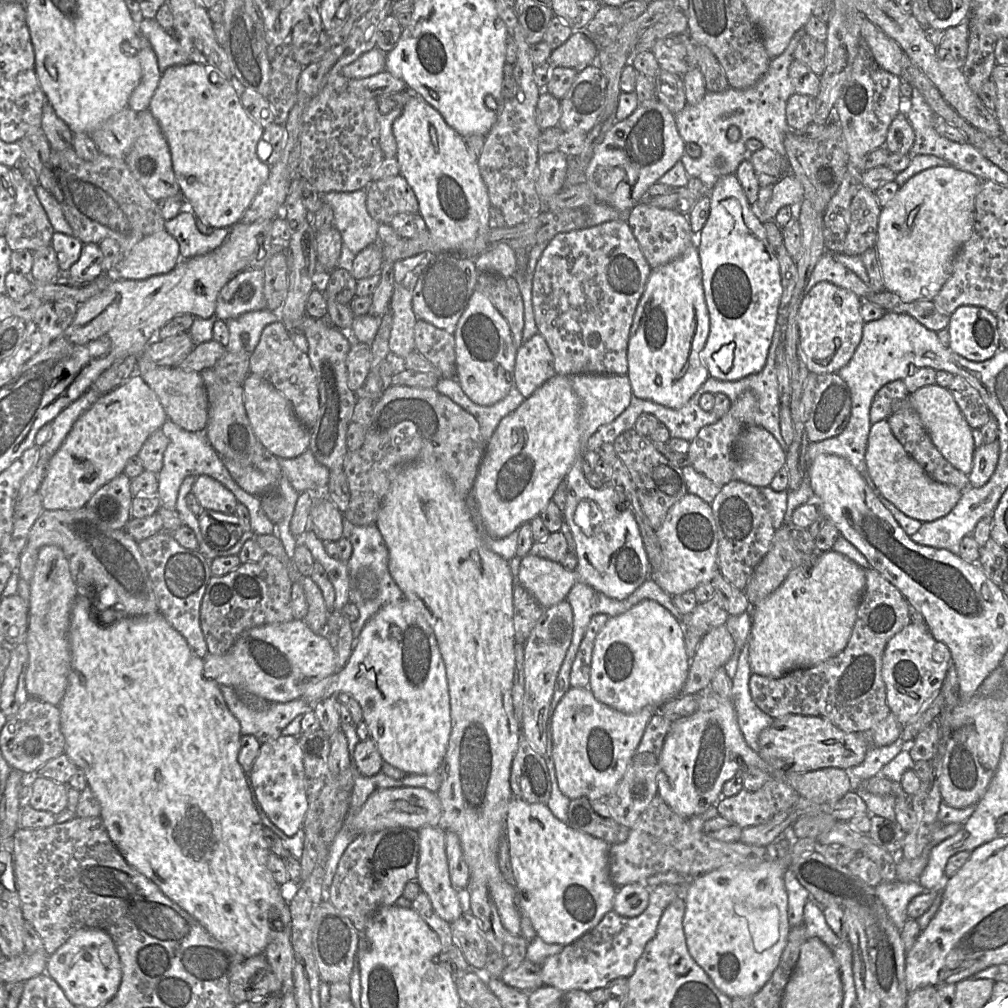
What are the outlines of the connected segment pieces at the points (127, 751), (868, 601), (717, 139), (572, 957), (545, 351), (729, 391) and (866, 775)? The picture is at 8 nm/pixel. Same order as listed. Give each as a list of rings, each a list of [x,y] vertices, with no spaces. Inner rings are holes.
[[[78,594],[71,609],[70,624],[68,629],[68,640],[71,654],[71,665],[68,674],[68,684],[65,694],[61,702],[58,704],[58,708],[60,710],[60,728],[65,739],[65,753],[68,758],[75,764],[75,766],[81,768],[84,771],[87,780],[87,786],[90,787],[100,804],[100,818],[104,823],[110,839],[116,846],[118,851],[121,853],[121,855],[124,857],[126,862],[138,872],[153,881],[169,899],[179,905],[192,917],[194,917],[217,941],[233,949],[235,952],[245,958],[264,954],[264,951],[270,941],[273,931],[284,930],[285,932],[291,932],[291,915],[289,910],[289,903],[286,901],[282,893],[282,887],[277,884],[268,868],[267,861],[271,851],[264,836],[263,823],[252,800],[251,790],[246,779],[246,773],[243,771],[241,765],[238,762],[241,737],[240,723],[228,709],[224,697],[219,689],[218,683],[204,676],[204,660],[198,657],[193,652],[186,639],[173,626],[171,626],[171,624],[169,624],[169,622],[161,613],[116,618],[116,620],[109,625],[101,624],[100,621],[100,618],[96,614],[96,608],[92,606],[92,602],[90,601],[90,599]]]
[[[865,569],[866,584],[857,619],[845,649],[818,665],[796,669],[779,678],[752,673],[749,690],[753,702],[773,719],[786,715],[817,716],[828,719],[846,732],[867,733],[890,714],[886,686],[882,677],[882,659],[889,640],[911,623],[909,604],[901,591],[875,569]]]
[[[804,27],[799,29],[786,49],[770,61],[766,73],[752,87],[729,87],[722,92],[707,91],[698,104],[686,104],[680,112],[674,114],[678,132],[684,142],[696,143],[701,148],[702,153],[698,158],[692,158],[685,151],[681,157],[690,178],[700,179],[710,191],[721,177],[736,173],[741,162],[747,157],[746,141],[750,138],[759,140],[764,147],[771,149],[783,159],[788,159],[784,139],[791,129],[786,122],[786,105],[795,93],[789,77],[789,67],[795,59],[794,51],[805,34]],[[730,126],[737,126],[740,130],[740,137],[736,141],[728,139],[727,131]]]
[[[660,884],[649,889],[649,904],[646,910],[635,918],[623,917],[614,911],[608,912],[593,929],[543,961],[540,965],[543,984],[563,992],[573,989],[590,992],[596,988],[605,988],[616,978],[628,978],[646,944],[655,936],[665,908],[682,895],[685,886],[686,884]]]
[[[538,332],[518,348],[515,386],[528,398],[555,375],[554,356],[545,338]]]
[[[778,308],[778,317],[776,320],[776,326],[772,337],[772,342],[769,347],[767,360],[764,368],[759,373],[748,375],[736,381],[723,381],[709,376],[708,379],[697,390],[696,393],[700,393],[700,397],[702,396],[701,393],[712,393],[714,395],[716,395],[717,393],[723,393],[726,396],[728,396],[730,402],[733,402],[745,390],[752,390],[755,393],[758,402],[757,411],[755,412],[753,423],[757,426],[764,428],[770,434],[772,434],[773,437],[778,441],[780,446],[787,453],[787,449],[789,446],[786,445],[780,430],[780,401],[778,391],[778,380],[775,367],[776,349],[783,338],[783,334],[785,333],[786,322],[787,308],[786,310],[783,310],[783,312],[780,313]]]
[[[902,738],[887,746],[870,746],[861,764],[847,769],[855,781],[855,787],[859,787],[865,780],[880,775],[883,767],[893,760],[904,748],[906,748],[906,744]]]

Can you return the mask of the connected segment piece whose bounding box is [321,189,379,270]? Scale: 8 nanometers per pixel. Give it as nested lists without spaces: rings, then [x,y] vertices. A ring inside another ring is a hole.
[[[367,189],[353,192],[331,191],[321,200],[333,209],[333,226],[342,237],[342,251],[338,267],[350,270],[356,255],[378,241],[379,223],[368,213]]]

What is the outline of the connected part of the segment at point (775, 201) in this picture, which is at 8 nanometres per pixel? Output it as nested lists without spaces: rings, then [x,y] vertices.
[[[786,173],[772,186],[771,198],[759,220],[764,223],[774,220],[778,210],[784,206],[799,205],[804,199],[804,189],[799,180],[791,173]]]

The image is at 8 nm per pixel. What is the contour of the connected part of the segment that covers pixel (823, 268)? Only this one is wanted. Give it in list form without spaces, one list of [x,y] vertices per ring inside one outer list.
[[[826,250],[820,257],[804,288],[804,296],[815,284],[821,281],[827,281],[838,287],[850,290],[862,300],[866,295],[874,292],[854,272],[837,262],[832,254]]]

